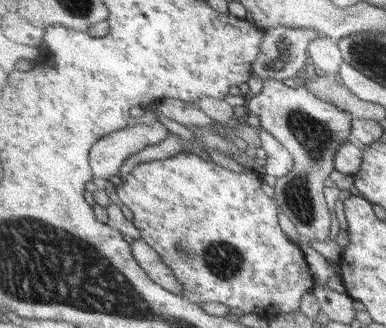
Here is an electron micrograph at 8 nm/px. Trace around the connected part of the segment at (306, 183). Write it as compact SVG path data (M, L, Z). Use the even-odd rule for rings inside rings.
M273 79L264 81L263 91L259 95L248 96L248 107L249 111L259 117L260 125L272 133L293 155L293 170L289 175L280 178L277 186L274 187L276 189L274 199L278 202L278 207L295 225L300 237L306 237L309 241L329 240L333 213L329 209L329 203L325 201L325 183L323 181L329 179L331 170L335 169L335 155L341 149L341 145L353 140L351 138L353 114L321 100L307 87L292 88L285 85L283 81Z

